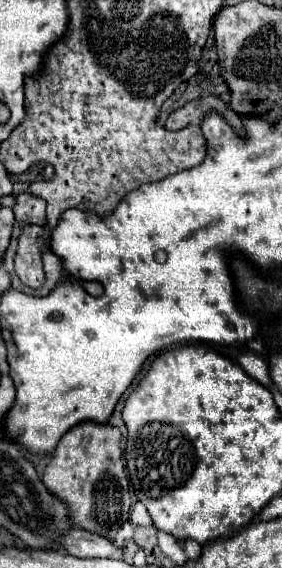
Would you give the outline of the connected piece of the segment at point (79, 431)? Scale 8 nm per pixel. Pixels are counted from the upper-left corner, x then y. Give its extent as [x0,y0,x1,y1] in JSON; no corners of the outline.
[43,422,129,540]

